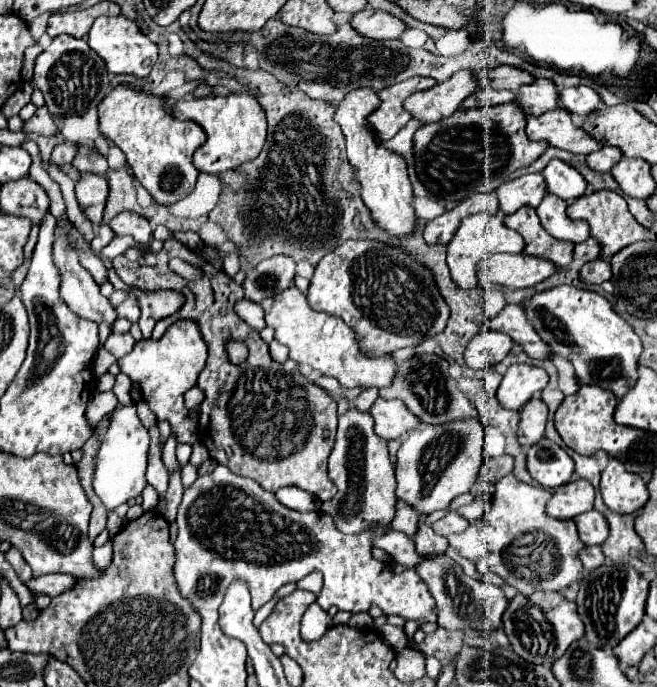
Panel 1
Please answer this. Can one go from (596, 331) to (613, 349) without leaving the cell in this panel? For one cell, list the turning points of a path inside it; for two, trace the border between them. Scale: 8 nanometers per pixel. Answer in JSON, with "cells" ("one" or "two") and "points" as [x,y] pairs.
{"cells":"one","points":[[603,341]]}

